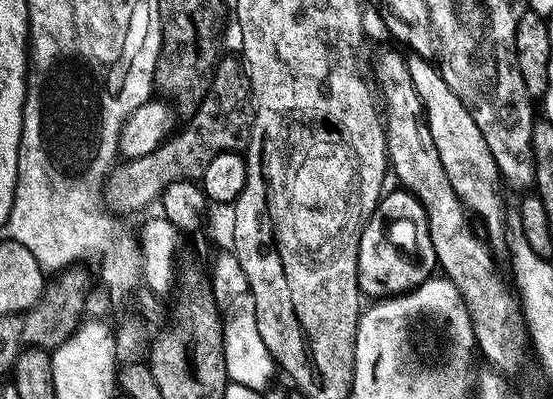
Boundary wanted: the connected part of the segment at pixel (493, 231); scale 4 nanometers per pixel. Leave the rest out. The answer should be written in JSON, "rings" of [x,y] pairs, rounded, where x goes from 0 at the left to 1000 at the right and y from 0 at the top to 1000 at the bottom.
{"rings":[[[741,143],[734,148],[734,170],[763,256],[774,333],[781,333],[781,363],[788,363],[788,383],[796,383],[796,414],[803,414],[803,434],[817,461],[817,474],[825,474],[825,494],[832,494],[852,541],[866,539],[872,546],[881,579],[877,586],[888,602],[906,602],[915,529],[908,519],[906,494],[901,491],[899,459],[904,459],[904,436],[890,383],[882,383],[882,361],[877,358],[861,303],[854,303],[854,283],[846,283],[839,253],[832,253],[832,243],[825,243],[825,233],[810,223],[810,203],[803,203],[787,150]]]}

